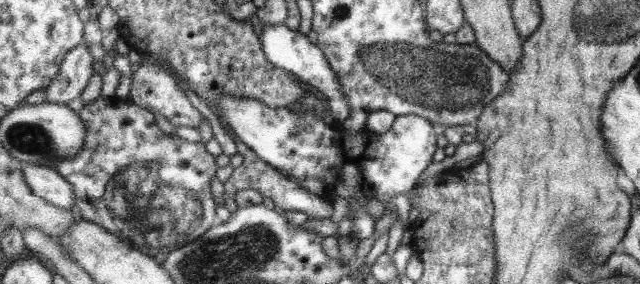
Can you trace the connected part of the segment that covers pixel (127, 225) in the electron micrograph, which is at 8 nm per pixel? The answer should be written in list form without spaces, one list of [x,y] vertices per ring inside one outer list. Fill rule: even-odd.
[[[98,97],[95,101],[84,106],[81,111],[81,117],[84,119],[87,128],[87,137],[85,147],[79,152],[79,155],[74,155],[69,159],[63,161],[54,161],[51,167],[60,171],[62,176],[65,176],[77,190],[78,200],[77,206],[80,214],[91,221],[96,221],[105,229],[109,229],[111,233],[121,237],[126,244],[131,245],[139,252],[145,253],[147,256],[155,257],[156,254],[170,254],[170,252],[178,251],[182,246],[193,242],[204,235],[215,222],[215,208],[217,204],[212,199],[212,192],[210,188],[211,178],[216,174],[216,162],[214,156],[210,156],[204,148],[204,143],[184,142],[184,139],[172,138],[172,135],[166,136],[154,122],[152,112],[144,110],[138,104],[130,104],[130,102],[120,102],[120,97]]]

